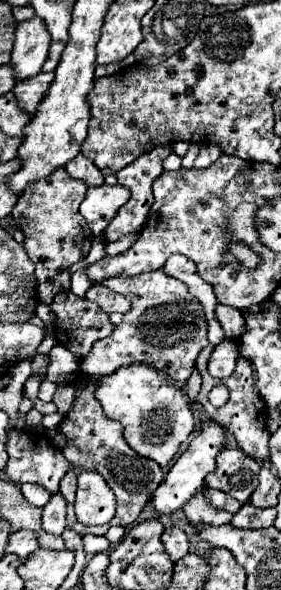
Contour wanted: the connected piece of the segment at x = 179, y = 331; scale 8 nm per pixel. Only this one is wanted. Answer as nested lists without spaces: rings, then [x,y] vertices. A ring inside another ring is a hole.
[[[158,269],[136,277],[106,279],[106,287],[122,293],[132,303],[132,309],[108,339],[96,341],[90,353],[82,359],[80,371],[94,377],[108,375],[122,365],[146,363],[148,367],[168,373],[174,381],[186,381],[192,375],[198,353],[208,345],[204,311],[200,309],[200,303],[192,299],[186,285]]]

